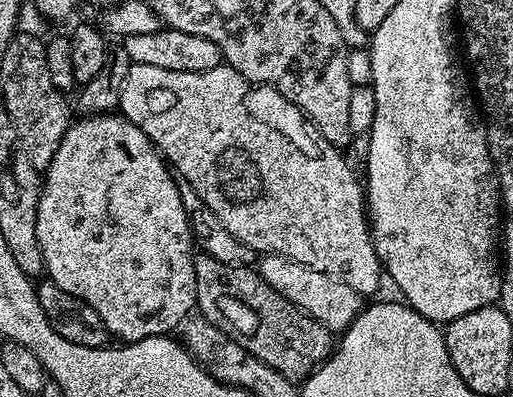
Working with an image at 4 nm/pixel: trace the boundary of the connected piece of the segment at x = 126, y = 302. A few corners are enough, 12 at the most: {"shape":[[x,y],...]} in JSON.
{"shape":[[120,112],[43,171],[48,281],[122,343],[194,313],[177,178]]}

